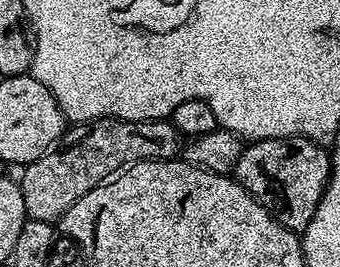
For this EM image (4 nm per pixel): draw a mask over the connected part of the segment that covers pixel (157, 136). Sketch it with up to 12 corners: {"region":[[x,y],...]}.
{"region":[[99,118],[20,171],[32,221],[183,149],[169,120]]}

